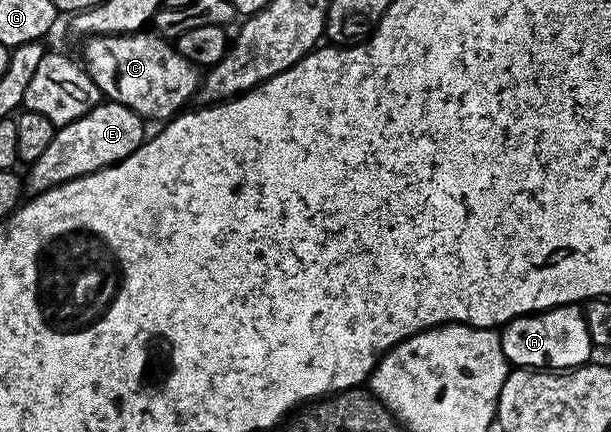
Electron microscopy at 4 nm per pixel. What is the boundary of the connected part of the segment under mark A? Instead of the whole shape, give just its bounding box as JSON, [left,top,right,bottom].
[499,304,595,370]

